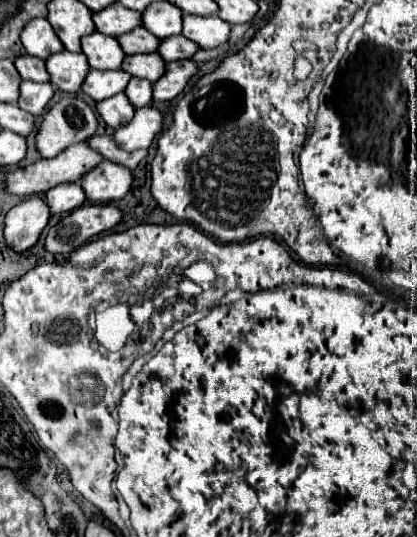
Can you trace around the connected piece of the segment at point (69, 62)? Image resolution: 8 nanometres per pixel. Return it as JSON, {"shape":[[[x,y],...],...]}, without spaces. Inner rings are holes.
{"shape":[[[61,51],[47,59],[47,73],[51,85],[65,93],[77,93],[87,71],[89,63],[83,53]]]}

